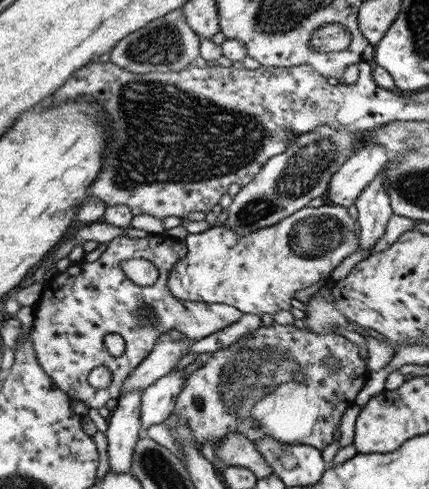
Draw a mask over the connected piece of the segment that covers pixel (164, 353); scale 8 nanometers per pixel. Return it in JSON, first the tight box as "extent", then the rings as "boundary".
{"extent":[118,334,192,396],"boundary":[[[166,334],[161,335],[151,352],[123,379],[118,396],[131,390],[143,390],[157,378],[165,376],[181,356],[187,354],[187,348],[192,342],[184,337],[180,342],[172,342]]]}

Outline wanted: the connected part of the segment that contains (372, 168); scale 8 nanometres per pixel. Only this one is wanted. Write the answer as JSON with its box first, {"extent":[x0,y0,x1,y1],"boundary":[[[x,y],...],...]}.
{"extent":[323,144,390,206],"boundary":[[[377,144],[355,150],[331,175],[323,199],[331,205],[352,206],[359,192],[373,180],[389,159],[390,153]]]}

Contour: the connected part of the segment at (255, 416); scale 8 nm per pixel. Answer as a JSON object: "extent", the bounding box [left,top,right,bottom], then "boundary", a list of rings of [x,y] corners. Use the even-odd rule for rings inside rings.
{"extent":[172,321,368,451],"boundary":[[[273,321],[267,327],[261,324],[253,333],[245,334],[228,348],[212,352],[203,365],[189,373],[175,397],[172,414],[187,420],[191,438],[199,446],[204,442],[215,445],[229,432],[235,432],[256,444],[259,438],[269,436],[288,446],[307,445],[321,451],[333,442],[333,430],[338,427],[344,410],[354,404],[357,392],[367,382],[368,373],[367,365],[357,355],[357,347],[347,338],[332,332],[316,334],[307,328]],[[327,356],[339,360],[335,369],[325,365],[323,360]]]}

